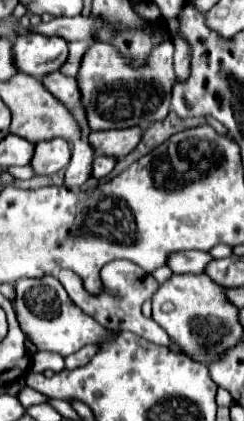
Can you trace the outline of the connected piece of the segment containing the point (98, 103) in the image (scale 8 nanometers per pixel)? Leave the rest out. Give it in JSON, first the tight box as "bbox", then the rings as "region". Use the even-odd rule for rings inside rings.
{"bbox":[79,41,175,131],"region":[[[165,41],[155,49],[155,53],[149,55],[149,63],[139,69],[131,69],[129,63],[119,55],[111,45],[107,43],[91,43],[87,49],[87,55],[83,57],[81,71],[79,71],[79,87],[83,89],[83,105],[87,109],[89,127],[93,131],[105,131],[105,129],[125,129],[125,127],[147,127],[159,119],[165,119],[171,107],[171,83],[175,81],[173,71],[173,43]]]}

